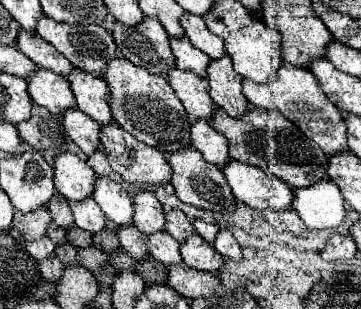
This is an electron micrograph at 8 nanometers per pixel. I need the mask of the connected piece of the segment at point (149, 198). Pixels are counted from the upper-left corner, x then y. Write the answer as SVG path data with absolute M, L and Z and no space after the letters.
M141 190L133 196L133 224L145 234L163 230L163 208L151 190Z

